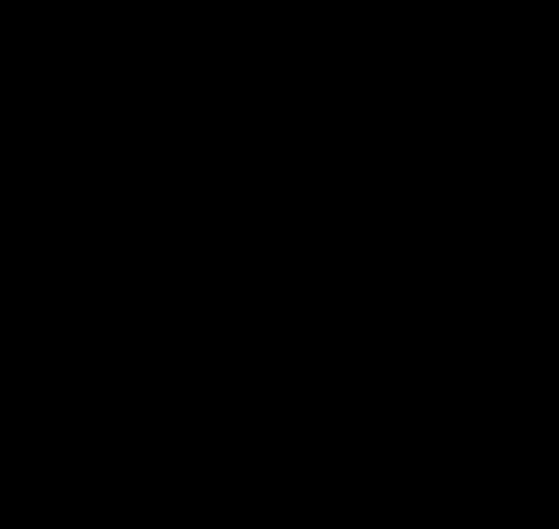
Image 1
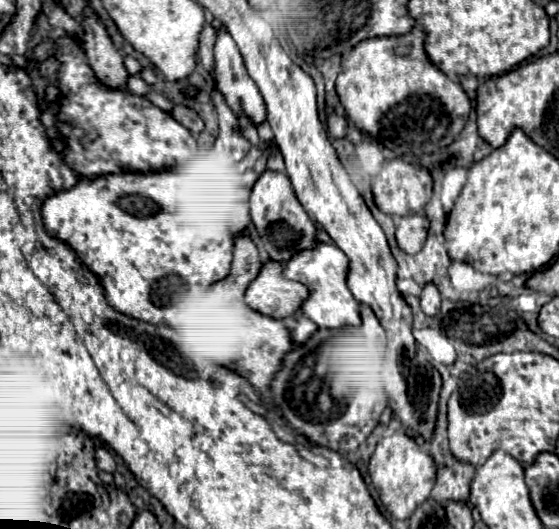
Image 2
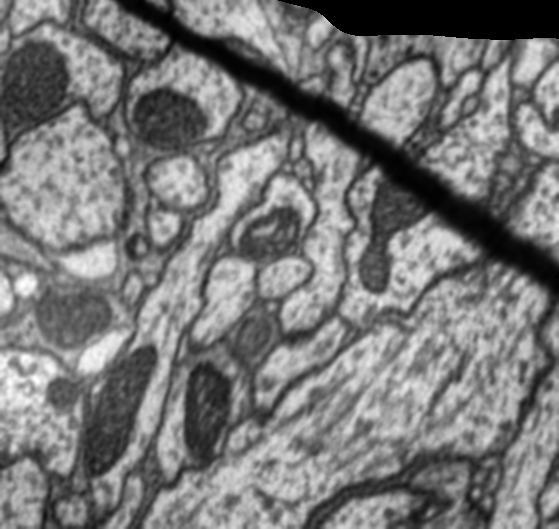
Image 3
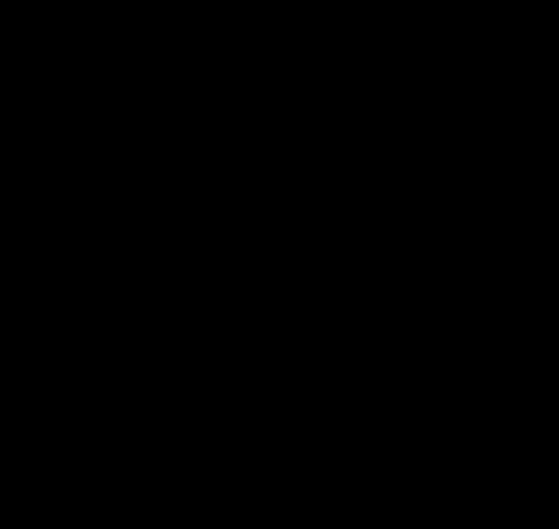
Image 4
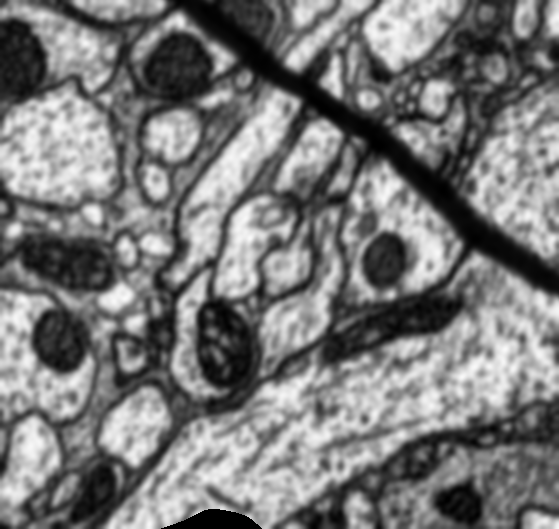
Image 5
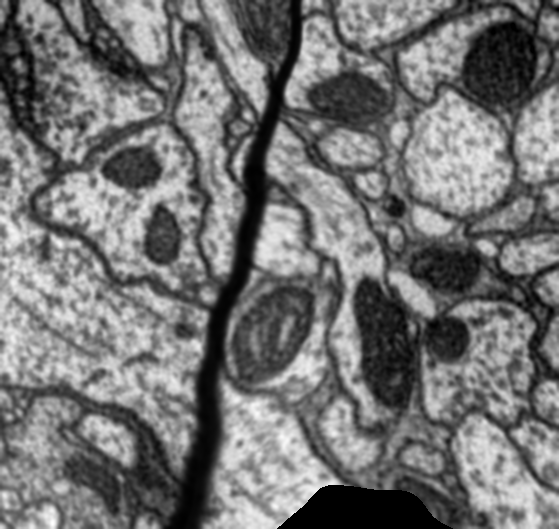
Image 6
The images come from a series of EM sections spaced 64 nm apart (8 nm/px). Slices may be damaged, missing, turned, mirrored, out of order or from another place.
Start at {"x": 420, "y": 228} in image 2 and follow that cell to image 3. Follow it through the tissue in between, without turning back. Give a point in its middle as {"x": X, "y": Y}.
{"x": 164, "y": 226}

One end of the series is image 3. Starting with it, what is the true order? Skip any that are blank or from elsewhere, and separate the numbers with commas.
3, 6, 2, 5

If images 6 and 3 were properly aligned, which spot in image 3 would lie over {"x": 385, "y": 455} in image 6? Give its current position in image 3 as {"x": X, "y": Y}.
{"x": 94, "y": 518}

